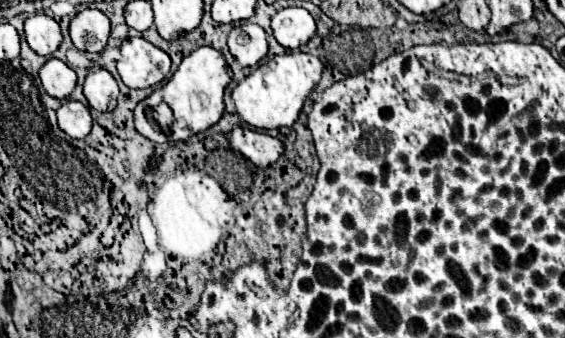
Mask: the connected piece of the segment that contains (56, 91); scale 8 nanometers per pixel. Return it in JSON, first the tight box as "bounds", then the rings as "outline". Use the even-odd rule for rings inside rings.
{"bounds":[40,59,76,99],"outline":[[[48,59],[44,65],[42,65],[42,71],[40,71],[40,79],[42,79],[42,85],[46,89],[46,93],[54,99],[68,99],[76,87],[76,73],[74,69],[70,69],[64,61],[58,61],[58,59]]]}

